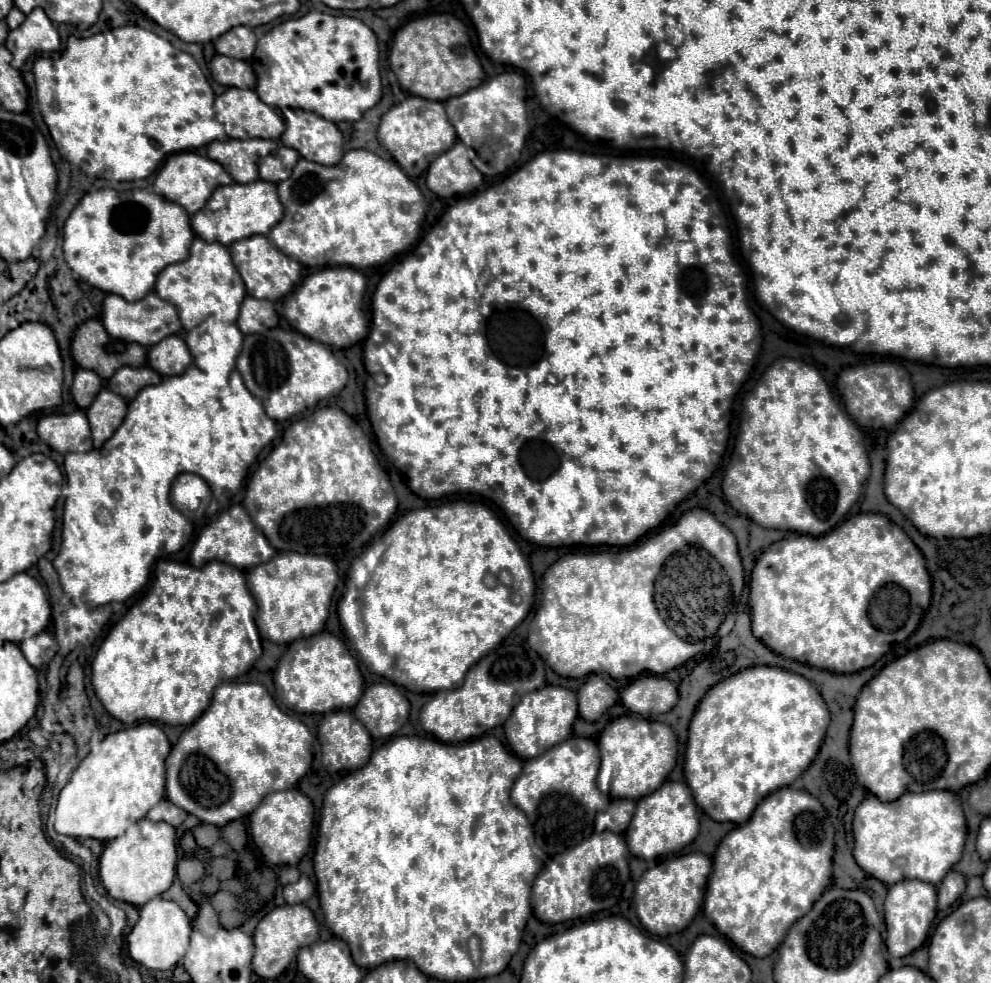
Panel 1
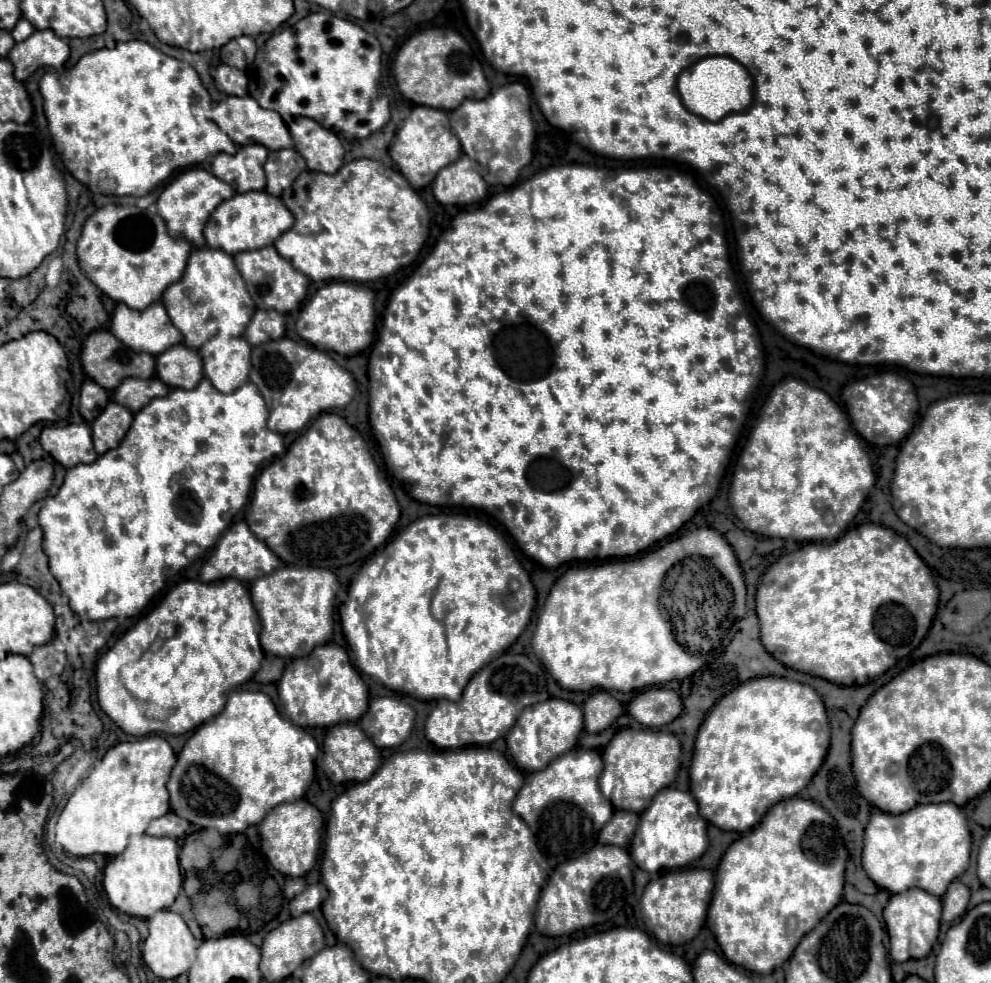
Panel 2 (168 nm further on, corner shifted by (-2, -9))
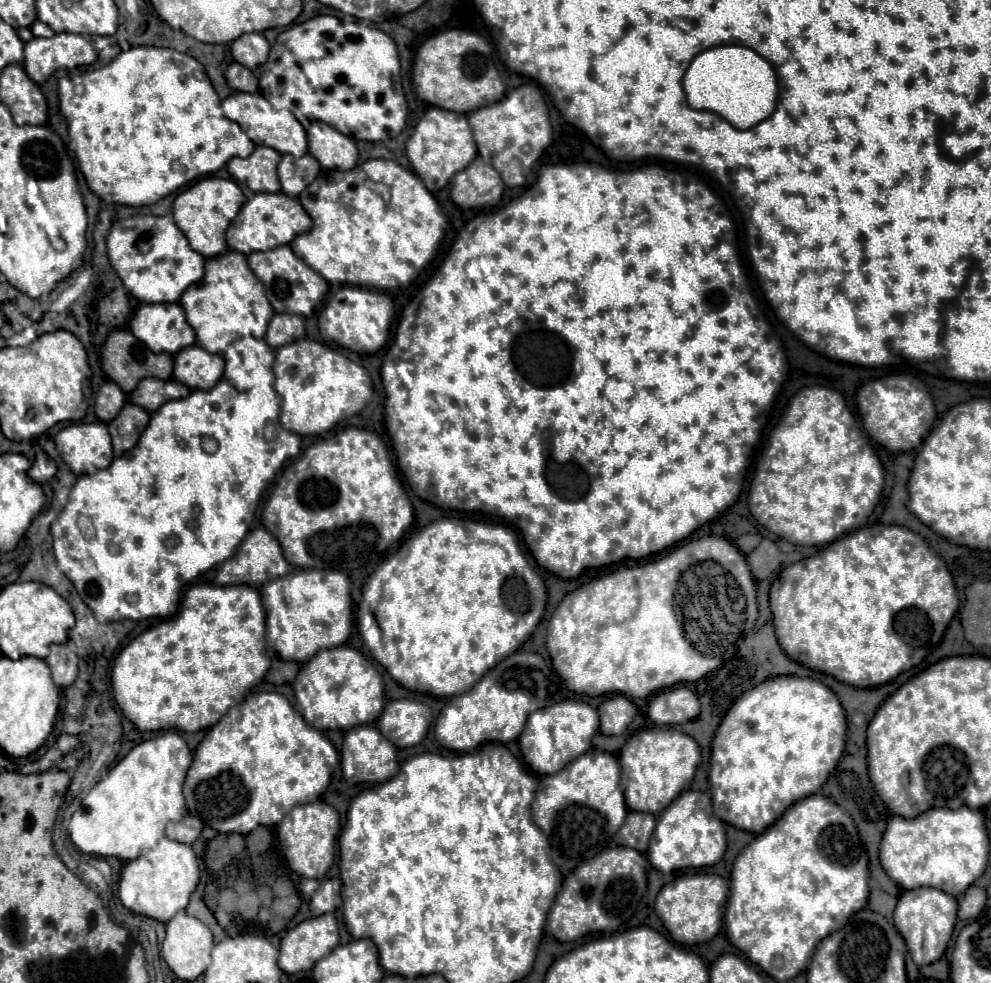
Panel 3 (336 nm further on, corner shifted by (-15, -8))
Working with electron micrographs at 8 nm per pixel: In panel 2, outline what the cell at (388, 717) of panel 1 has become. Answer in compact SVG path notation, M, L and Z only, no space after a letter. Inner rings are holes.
M375 697L369 711L359 721L367 737L371 737L371 741L375 741L375 745L381 749L401 745L409 737L413 723L413 707L393 697Z

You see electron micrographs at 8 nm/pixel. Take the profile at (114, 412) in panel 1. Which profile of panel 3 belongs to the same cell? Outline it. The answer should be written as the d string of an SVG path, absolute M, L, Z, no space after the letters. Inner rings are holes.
M126 404L120 410L120 416L116 416L116 420L108 422L114 456L124 454L138 442L140 434L148 426L148 420L150 420L150 414L144 412L144 408L140 408L136 404Z

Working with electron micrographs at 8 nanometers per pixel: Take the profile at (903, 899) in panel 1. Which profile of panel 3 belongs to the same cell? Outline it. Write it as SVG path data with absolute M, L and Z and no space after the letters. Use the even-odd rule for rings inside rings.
M916 888L916 890L902 892L898 906L894 910L894 924L902 934L912 954L912 960L918 966L932 964L944 954L952 938L954 922L956 922L956 900L936 888Z

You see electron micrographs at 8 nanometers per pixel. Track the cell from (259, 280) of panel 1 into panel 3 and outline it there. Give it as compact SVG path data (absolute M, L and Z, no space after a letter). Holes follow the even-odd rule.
M278 246L268 252L252 252L248 254L248 266L264 284L266 296L276 312L312 316L328 290L328 282L320 274L316 274L312 268L308 268L308 264L304 264L290 250L290 246Z

